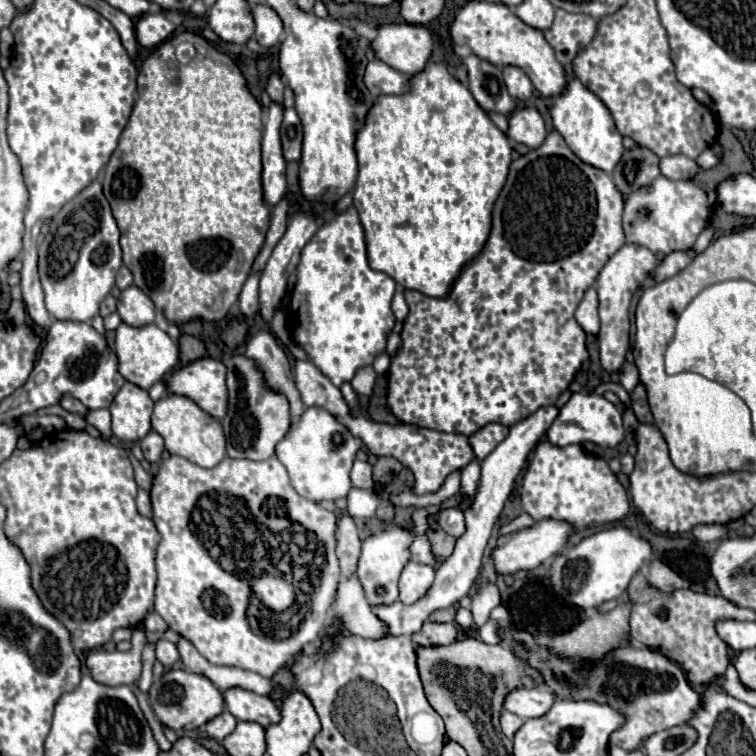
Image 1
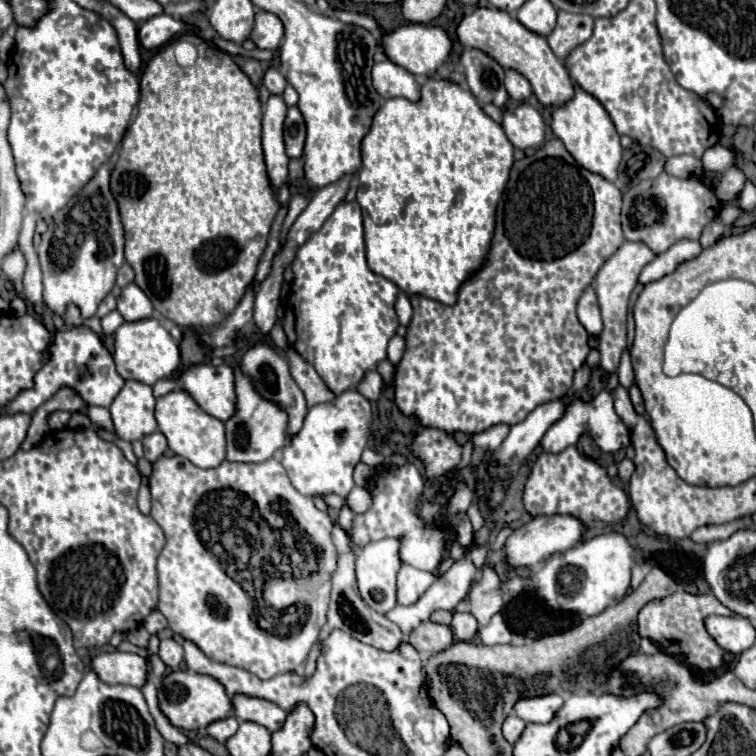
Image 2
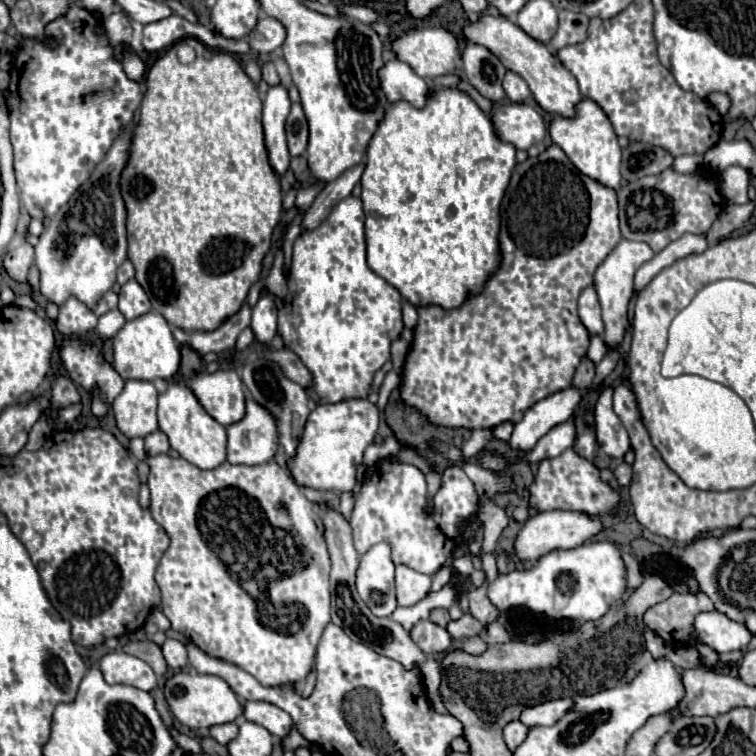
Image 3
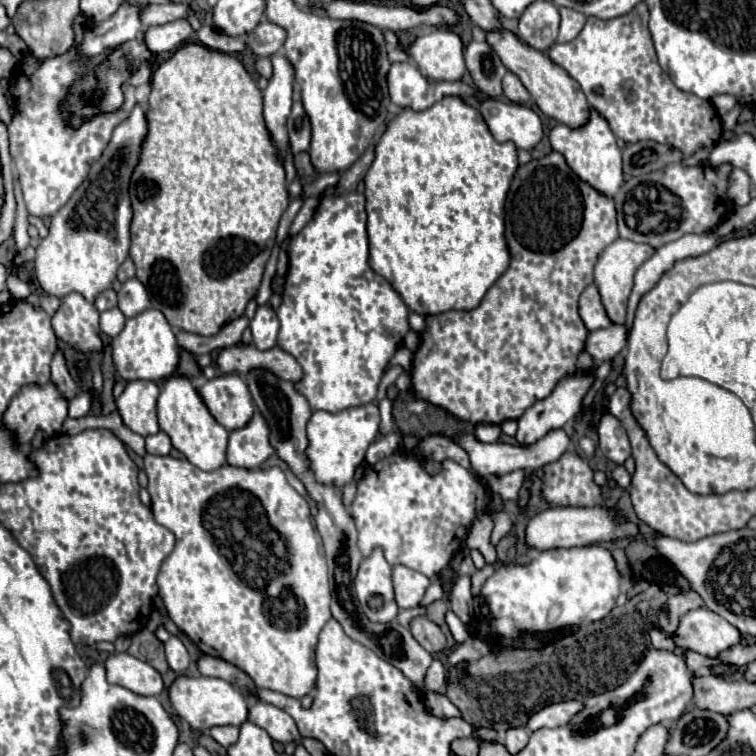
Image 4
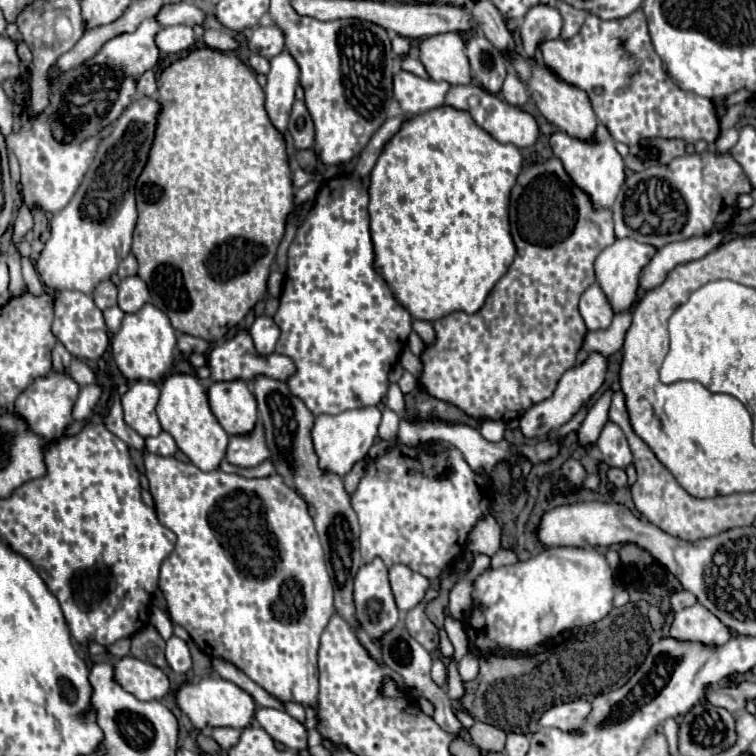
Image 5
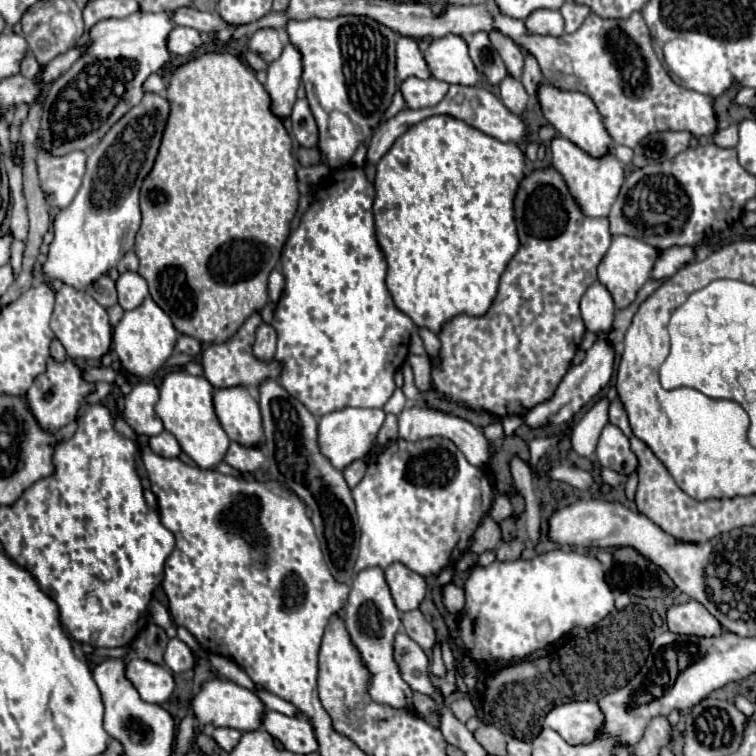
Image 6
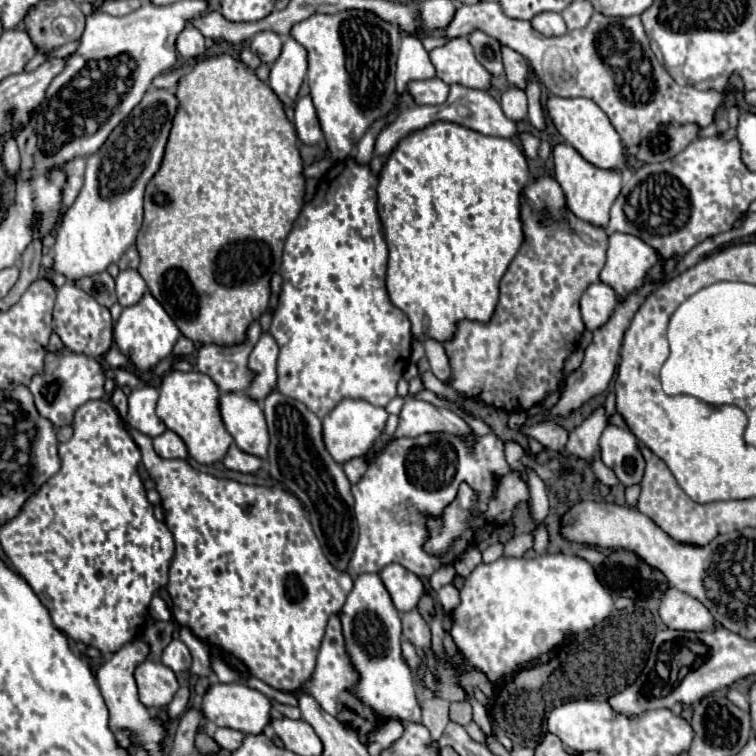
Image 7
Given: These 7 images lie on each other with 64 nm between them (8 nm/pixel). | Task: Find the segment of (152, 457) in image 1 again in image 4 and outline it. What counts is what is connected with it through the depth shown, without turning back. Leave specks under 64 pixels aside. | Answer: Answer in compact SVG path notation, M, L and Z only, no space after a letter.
M158 432L154 436L146 436L146 452L148 454L160 454L160 456L168 456L172 450L172 442L170 436L164 432Z

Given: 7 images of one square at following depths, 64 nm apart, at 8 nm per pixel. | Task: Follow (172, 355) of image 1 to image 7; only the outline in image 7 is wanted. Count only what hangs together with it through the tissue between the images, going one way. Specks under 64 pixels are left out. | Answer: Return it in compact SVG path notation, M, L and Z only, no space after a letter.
M146 292L138 304L126 306L118 322L114 324L114 340L120 352L126 354L138 370L150 370L160 360L168 358L178 338L180 338L180 330L176 328L174 320L168 316L168 312L150 292Z

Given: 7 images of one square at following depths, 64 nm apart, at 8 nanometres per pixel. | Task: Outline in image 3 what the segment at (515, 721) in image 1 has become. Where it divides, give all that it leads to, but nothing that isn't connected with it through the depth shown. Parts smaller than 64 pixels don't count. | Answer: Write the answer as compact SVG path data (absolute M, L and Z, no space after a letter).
M514 722L504 728L504 742L512 752L526 740L526 736L528 736L528 728L522 722Z

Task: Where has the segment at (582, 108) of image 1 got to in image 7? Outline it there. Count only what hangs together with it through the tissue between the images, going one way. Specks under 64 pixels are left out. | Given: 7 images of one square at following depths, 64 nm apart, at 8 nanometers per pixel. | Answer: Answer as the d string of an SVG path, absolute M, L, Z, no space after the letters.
M558 144L554 148L554 178L558 180L558 184L564 192L564 198L566 198L566 206L574 216L578 216L580 220L590 222L594 226L606 228L606 224L610 220L610 206L614 204L614 200L618 198L618 192L622 188L620 172L606 172L606 170L594 168L572 146Z

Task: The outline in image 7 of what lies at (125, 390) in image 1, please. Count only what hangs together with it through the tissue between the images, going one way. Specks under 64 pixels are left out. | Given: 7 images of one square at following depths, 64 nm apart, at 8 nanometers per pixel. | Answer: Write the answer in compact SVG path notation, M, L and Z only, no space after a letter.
M152 386L138 388L128 396L126 422L134 430L138 430L150 438L156 438L162 432L166 432L164 422L156 416L156 402L158 402L158 390Z

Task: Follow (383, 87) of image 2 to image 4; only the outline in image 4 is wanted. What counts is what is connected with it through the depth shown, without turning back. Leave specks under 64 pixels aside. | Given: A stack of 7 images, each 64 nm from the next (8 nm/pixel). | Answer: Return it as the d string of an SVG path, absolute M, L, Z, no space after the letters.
M402 62L392 64L390 76L388 76L388 88L390 98L400 108L412 108L428 110L436 102L440 102L446 96L458 96L458 94L470 94L472 88L464 82L432 82L424 78L414 64Z

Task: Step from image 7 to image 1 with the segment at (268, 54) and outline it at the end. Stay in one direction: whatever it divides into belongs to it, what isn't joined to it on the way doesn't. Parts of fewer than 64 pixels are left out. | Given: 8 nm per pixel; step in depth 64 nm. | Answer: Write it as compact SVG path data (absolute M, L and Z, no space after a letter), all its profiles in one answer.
M252 6L252 16L256 24L254 40L264 48L276 46L282 36L282 20L278 18L278 14L266 6Z

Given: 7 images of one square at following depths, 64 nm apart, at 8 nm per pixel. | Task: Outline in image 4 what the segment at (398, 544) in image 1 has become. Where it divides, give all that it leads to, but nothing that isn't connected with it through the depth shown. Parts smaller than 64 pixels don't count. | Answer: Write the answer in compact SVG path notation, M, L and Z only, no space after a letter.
M374 550L360 564L354 586L356 586L360 610L370 622L388 624L398 616L390 574L392 574L392 566L384 560L382 552L378 550Z

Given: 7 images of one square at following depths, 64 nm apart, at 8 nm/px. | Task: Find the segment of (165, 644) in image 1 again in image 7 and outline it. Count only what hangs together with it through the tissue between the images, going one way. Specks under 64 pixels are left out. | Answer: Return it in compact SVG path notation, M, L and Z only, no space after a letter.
M172 640L164 652L162 652L162 664L172 668L174 672L186 672L192 664L192 656L190 650L186 648L186 644L182 640Z

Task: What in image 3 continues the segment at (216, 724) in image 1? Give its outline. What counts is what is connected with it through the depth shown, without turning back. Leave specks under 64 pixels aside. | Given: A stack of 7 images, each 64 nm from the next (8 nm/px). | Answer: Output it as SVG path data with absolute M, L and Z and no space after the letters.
M228 722L228 724L220 724L220 726L212 726L210 736L216 738L220 744L228 744L238 736L238 724Z

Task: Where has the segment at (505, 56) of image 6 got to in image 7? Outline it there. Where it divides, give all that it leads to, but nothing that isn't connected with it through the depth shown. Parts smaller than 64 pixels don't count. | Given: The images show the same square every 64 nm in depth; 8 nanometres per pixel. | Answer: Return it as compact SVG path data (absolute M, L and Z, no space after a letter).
M502 48L502 56L504 56L504 74L506 80L512 88L520 88L526 90L528 86L528 64L522 56L518 56L518 52L510 50L510 48Z

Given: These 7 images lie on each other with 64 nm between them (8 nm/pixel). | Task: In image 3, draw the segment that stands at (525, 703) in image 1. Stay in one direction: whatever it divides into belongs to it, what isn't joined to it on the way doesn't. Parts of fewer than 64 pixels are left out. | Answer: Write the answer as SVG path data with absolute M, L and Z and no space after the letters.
M560 698L534 708L526 708L526 712L522 712L522 724L526 724L528 728L554 726L566 712L572 710L572 706L574 704L570 698Z

